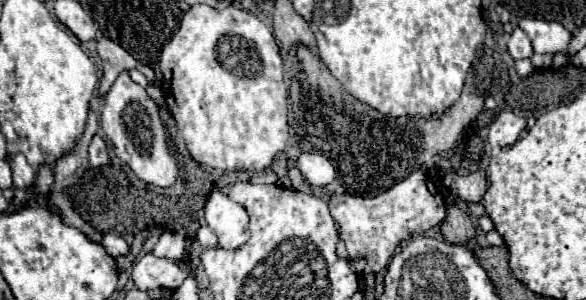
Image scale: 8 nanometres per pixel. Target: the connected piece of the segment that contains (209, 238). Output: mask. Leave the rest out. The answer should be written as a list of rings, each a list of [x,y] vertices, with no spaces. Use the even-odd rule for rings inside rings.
[[[202,226],[202,228],[198,230],[196,240],[198,240],[200,246],[204,246],[204,248],[216,248],[216,246],[218,246],[218,238],[216,238],[216,234],[214,234],[208,226]]]

